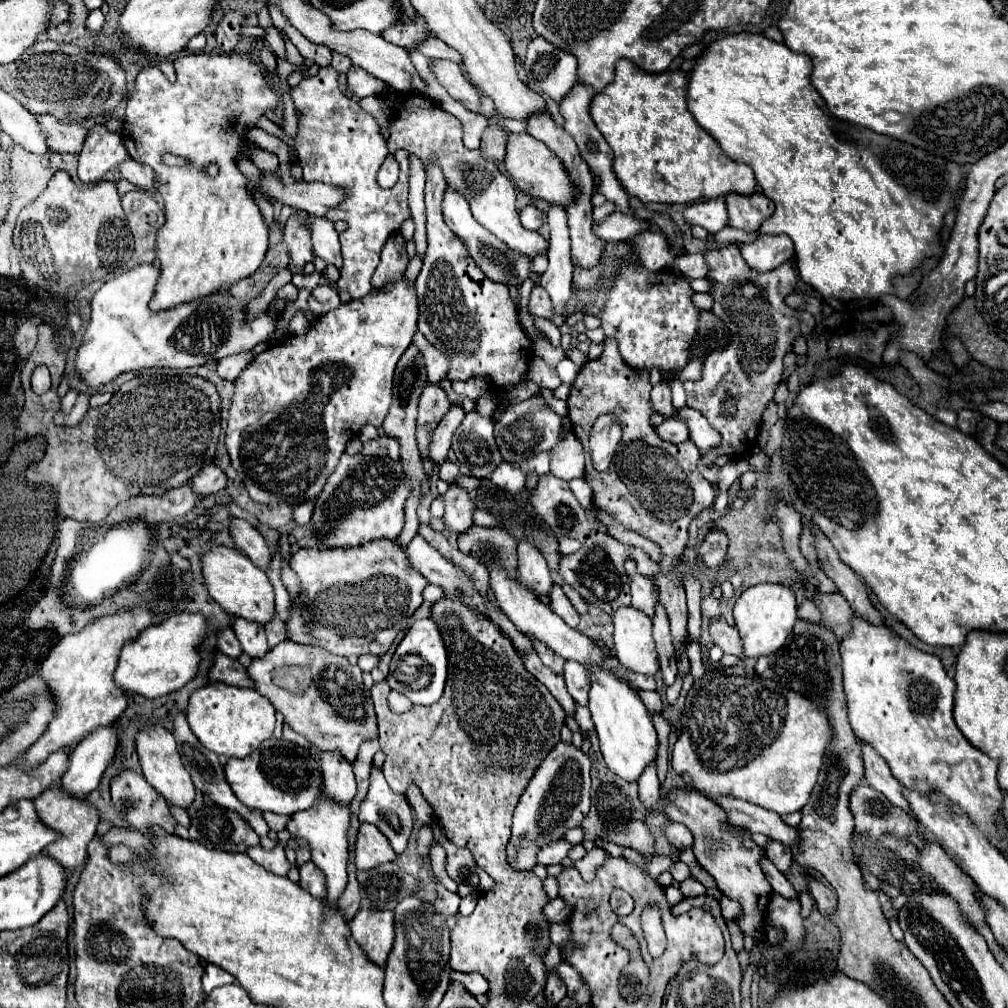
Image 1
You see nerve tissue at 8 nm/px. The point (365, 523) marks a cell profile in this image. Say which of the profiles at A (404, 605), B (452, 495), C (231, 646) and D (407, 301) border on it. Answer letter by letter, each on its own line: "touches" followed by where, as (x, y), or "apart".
A: touches (354, 547)
B: apart
C: apart
D: touches (329, 476)

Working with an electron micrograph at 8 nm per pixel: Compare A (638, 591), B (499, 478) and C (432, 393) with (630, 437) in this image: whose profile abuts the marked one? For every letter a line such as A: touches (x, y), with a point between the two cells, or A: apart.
A: touches (654, 590)
B: apart
C: apart

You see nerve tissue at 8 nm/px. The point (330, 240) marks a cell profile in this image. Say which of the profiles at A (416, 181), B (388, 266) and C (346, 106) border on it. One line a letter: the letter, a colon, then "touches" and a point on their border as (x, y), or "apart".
A: apart
B: apart
C: touches (340, 251)

